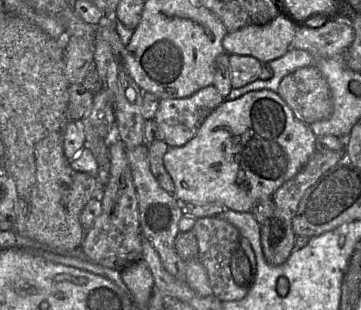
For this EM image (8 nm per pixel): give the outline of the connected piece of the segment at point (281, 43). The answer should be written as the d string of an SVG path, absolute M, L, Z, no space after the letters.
M277 17L265 25L251 25L228 32L222 45L229 55L251 56L262 63L284 56L291 49L294 27Z

